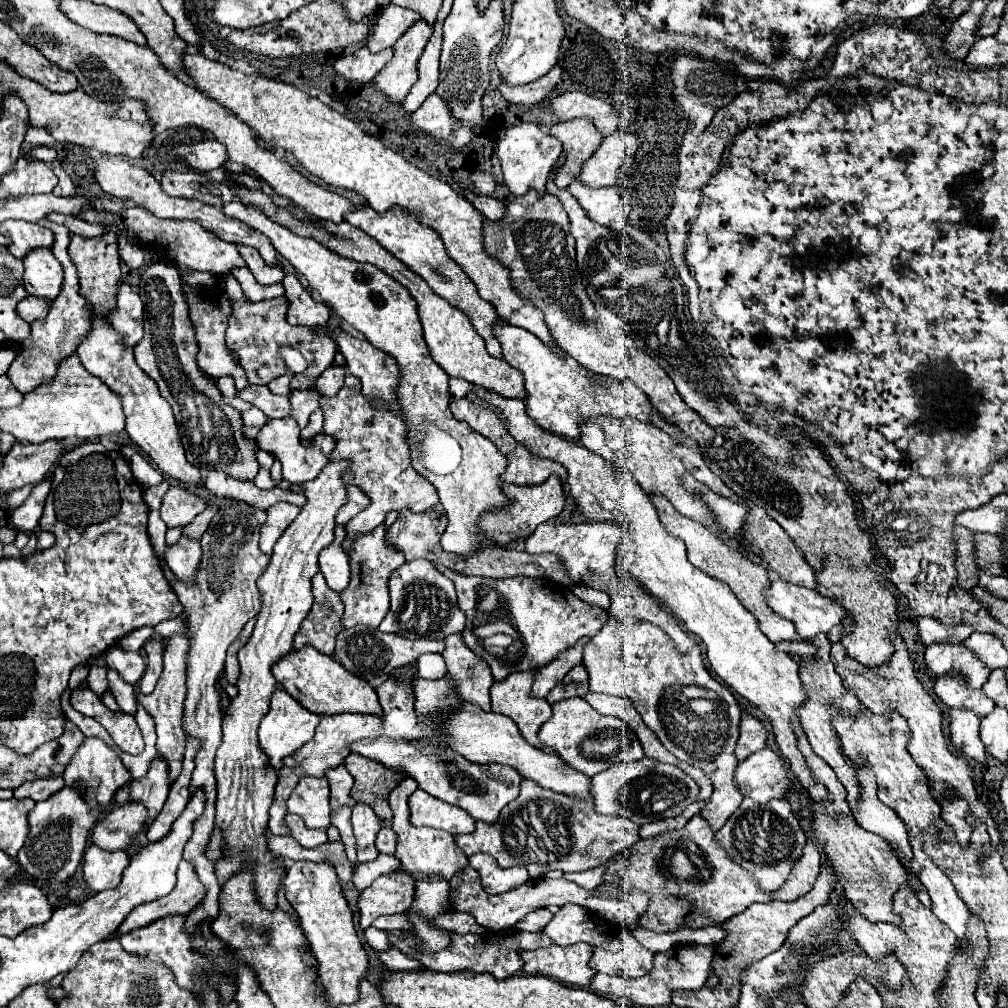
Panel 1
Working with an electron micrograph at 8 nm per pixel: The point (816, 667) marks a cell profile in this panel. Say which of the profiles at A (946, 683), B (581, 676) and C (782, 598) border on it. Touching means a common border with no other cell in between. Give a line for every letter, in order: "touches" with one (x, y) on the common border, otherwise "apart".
A: apart
B: apart
C: touches (818, 634)

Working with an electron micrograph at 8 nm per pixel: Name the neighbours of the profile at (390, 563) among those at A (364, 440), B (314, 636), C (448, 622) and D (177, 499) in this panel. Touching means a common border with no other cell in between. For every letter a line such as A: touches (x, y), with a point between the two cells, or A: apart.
A: touches (362, 534)
B: touches (343, 610)
C: touches (389, 594)
D: apart

